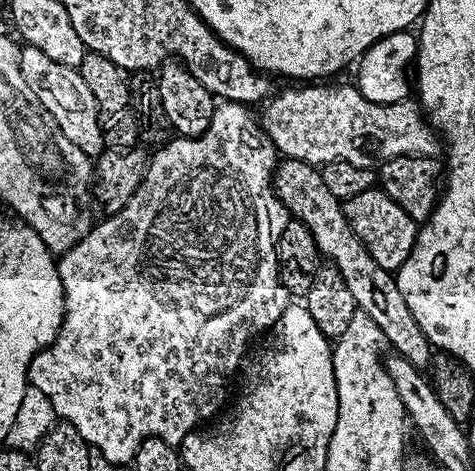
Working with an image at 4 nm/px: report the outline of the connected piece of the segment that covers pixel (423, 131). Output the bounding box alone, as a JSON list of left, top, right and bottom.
[261,85,439,169]

